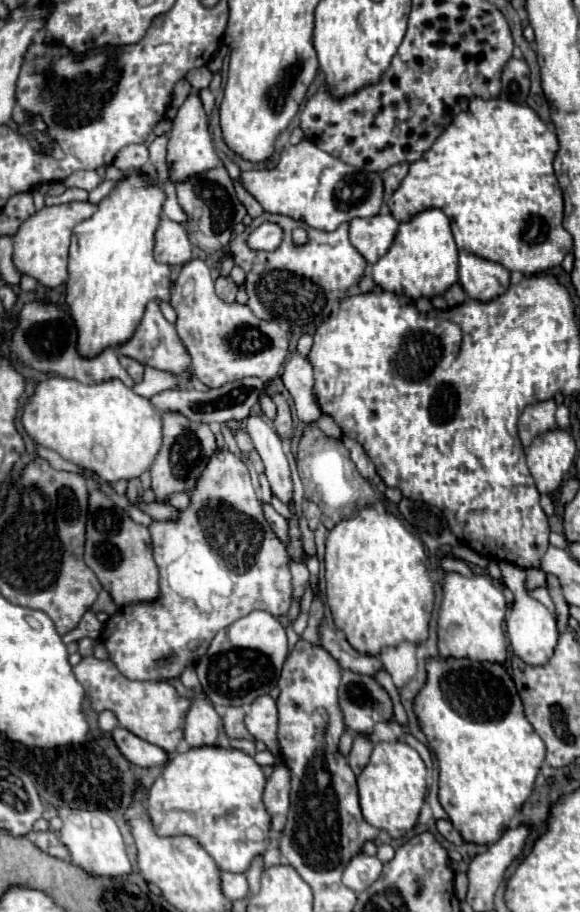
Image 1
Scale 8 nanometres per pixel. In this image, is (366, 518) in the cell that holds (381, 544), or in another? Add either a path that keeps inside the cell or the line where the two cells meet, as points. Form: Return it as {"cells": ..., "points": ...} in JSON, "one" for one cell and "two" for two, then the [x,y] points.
{"cells":"one","points":[[371,532]]}

